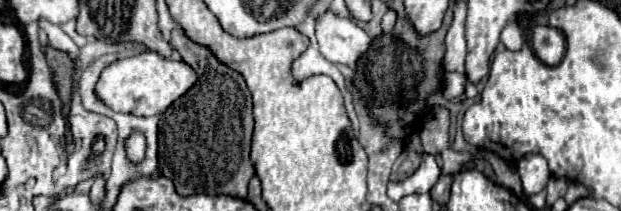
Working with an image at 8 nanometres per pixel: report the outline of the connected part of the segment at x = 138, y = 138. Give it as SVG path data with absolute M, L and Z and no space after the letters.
M138 130L132 132L132 134L126 138L124 148L126 148L128 160L130 160L134 166L138 166L138 164L144 162L144 154L146 154L146 138L144 138L142 132L138 132Z

